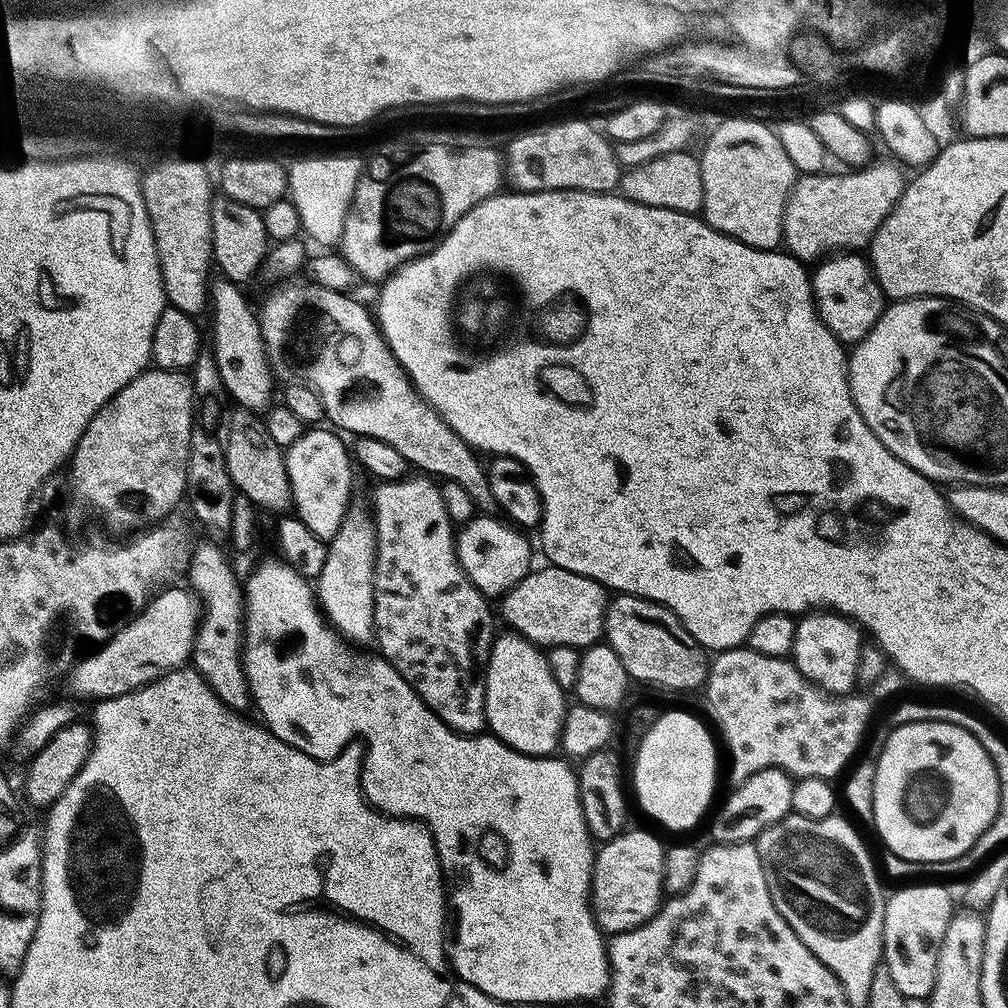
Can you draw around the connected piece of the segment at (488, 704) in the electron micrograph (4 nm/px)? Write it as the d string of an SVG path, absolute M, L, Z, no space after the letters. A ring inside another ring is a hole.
M505 631L505 636L497 635L488 650L488 666L484 673L484 709L488 715L486 721L491 735L508 747L524 753L525 756L551 757L561 743L564 726L566 703L565 689L554 678L548 665L547 655L525 636L516 635L515 631Z

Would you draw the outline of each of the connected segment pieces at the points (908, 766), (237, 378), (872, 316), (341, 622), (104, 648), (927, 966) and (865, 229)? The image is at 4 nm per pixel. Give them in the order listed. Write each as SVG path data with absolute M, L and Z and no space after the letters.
M923 720L898 724L876 756L874 832L900 860L944 864L966 854L994 822L1000 779L990 754L962 726Z
M217 279L210 288L210 313L212 312L212 341L210 347L216 355L218 373L227 395L236 400L241 409L267 409L273 403L272 380L274 373L268 363L268 350L260 333L257 313L248 309L248 300L243 296L241 285L230 280Z
M842 252L823 259L816 268L811 281L820 320L841 343L855 344L873 328L886 307L885 294L872 273L869 261L857 253Z
M359 502L349 504L342 518L342 526L334 538L327 541L328 553L320 575L315 577L316 599L328 621L345 640L371 641L374 636L374 570L376 569L376 522L371 511L368 512Z
M187 587L166 588L157 591L125 628L117 627L105 643L92 650L96 652L73 663L67 677L73 697L96 696L97 701L108 700L111 696L145 688L167 672L185 667L191 661L196 641L198 601Z
M916 884L913 888L900 888L893 896L891 893L885 899L882 968L883 971L890 974L890 978L894 978L894 986L898 986L898 990L902 990L905 998L927 1001L934 986L940 943L946 934L946 926L952 920L953 915L952 896L940 884Z
M887 159L870 162L846 174L817 172L797 177L784 208L782 242L789 255L801 263L812 264L835 252L865 249L904 193L905 169Z

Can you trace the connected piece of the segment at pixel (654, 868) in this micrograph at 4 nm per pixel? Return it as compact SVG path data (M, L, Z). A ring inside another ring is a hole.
M621 831L611 840L603 841L595 849L592 862L592 891L590 903L592 905L592 917L596 919L596 925L600 931L609 937L617 936L620 932L634 930L642 926L659 910L665 899L664 891L664 855L665 845L660 845L660 840L652 832L628 832Z

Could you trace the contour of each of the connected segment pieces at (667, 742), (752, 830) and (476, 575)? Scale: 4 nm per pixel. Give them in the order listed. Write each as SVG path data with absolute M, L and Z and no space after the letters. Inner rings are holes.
M665 711L635 749L636 769L632 772L632 784L636 787L636 800L640 803L641 810L664 828L684 832L687 828L694 827L703 818L704 811L712 800L712 791L716 788L717 741L713 733L709 732L704 729L704 724L698 717L691 716L688 712Z
M780 768L759 771L741 785L737 785L722 810L712 822L712 840L719 844L749 843L792 812L793 777Z
M477 514L455 533L456 561L482 595L500 598L528 575L532 548L523 531L509 526L503 519L495 520L494 517L492 514Z

